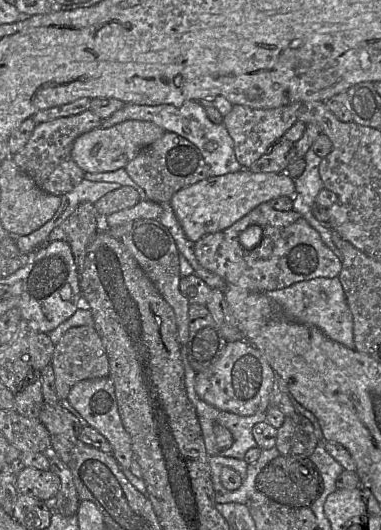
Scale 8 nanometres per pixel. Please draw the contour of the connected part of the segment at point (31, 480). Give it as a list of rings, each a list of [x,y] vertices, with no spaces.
[[[25,467],[16,476],[18,493],[41,501],[52,502],[56,498],[60,487],[60,478],[50,470],[43,471]]]

